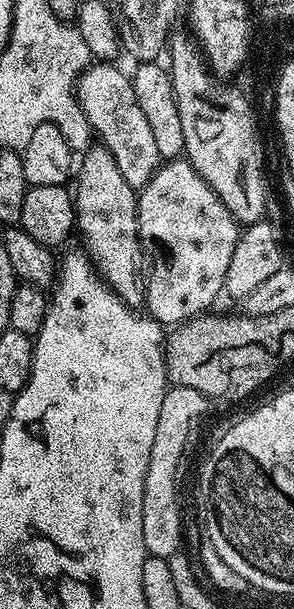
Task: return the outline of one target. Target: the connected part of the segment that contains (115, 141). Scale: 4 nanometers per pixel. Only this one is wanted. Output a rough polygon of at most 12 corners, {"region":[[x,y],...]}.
{"region":[[97,61],[77,81],[92,134],[140,189],[163,160],[132,78]]}

